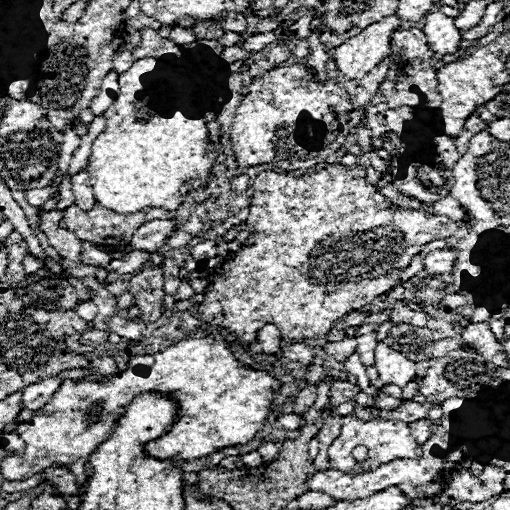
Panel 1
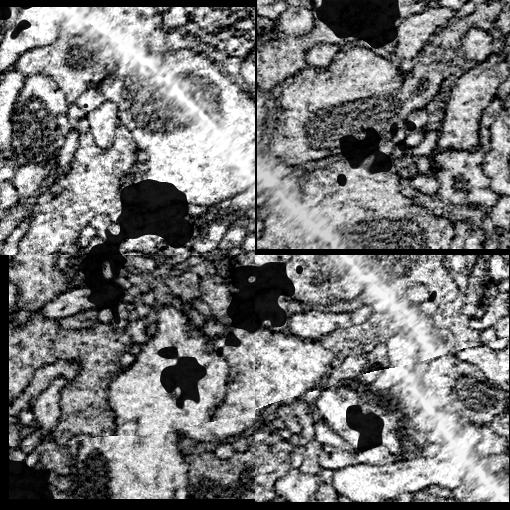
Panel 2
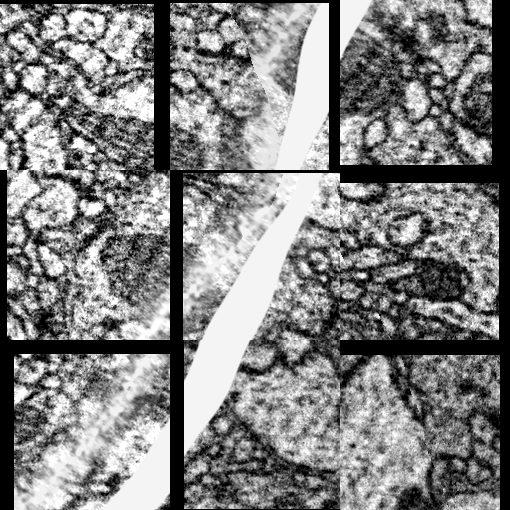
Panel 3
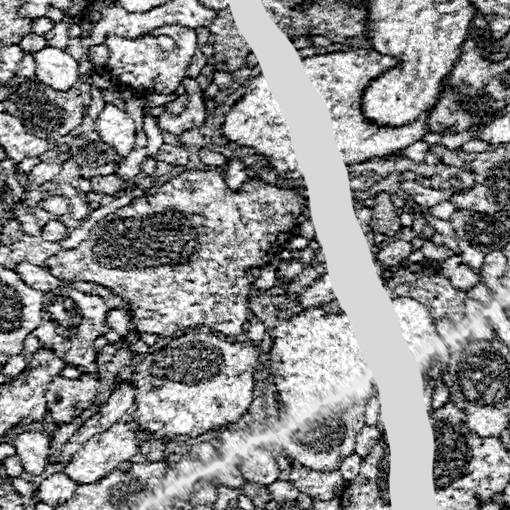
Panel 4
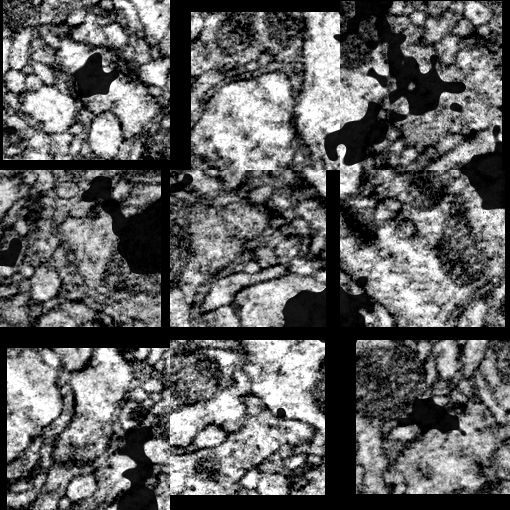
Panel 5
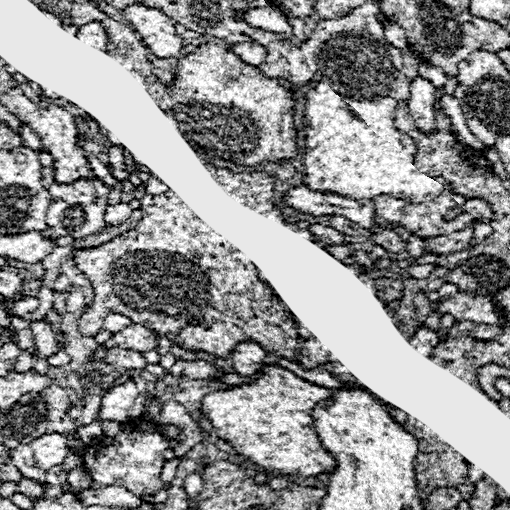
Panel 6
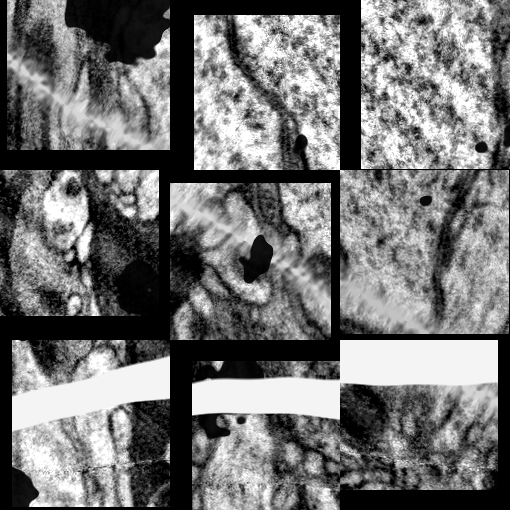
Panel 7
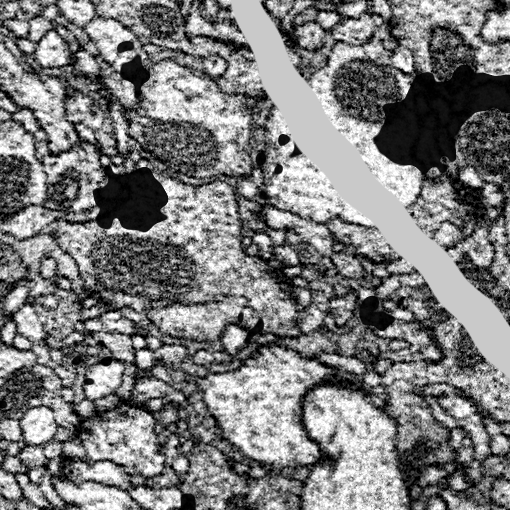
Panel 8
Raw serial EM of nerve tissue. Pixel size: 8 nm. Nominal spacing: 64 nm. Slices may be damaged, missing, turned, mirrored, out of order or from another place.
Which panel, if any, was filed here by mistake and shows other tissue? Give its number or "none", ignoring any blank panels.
7

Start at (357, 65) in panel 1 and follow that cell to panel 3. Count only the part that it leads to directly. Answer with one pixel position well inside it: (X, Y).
(93, 62)

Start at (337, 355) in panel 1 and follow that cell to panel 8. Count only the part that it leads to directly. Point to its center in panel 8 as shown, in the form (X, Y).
(168, 354)

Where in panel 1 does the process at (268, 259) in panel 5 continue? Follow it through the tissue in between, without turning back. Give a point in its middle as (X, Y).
(207, 249)

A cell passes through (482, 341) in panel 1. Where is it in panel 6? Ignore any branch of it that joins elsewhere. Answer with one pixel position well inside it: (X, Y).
(1, 393)

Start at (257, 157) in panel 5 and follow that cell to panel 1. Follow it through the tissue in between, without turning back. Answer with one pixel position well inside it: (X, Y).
(221, 404)

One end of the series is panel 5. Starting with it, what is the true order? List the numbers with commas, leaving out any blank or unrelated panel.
5, 3, 2, 6, 8, 4, 1

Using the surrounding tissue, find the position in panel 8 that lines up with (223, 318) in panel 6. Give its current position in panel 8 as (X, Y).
(209, 298)

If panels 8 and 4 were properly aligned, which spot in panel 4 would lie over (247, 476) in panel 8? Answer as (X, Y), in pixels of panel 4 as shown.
(308, 35)

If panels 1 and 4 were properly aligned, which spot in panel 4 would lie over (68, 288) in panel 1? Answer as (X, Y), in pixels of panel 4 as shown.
(463, 232)

